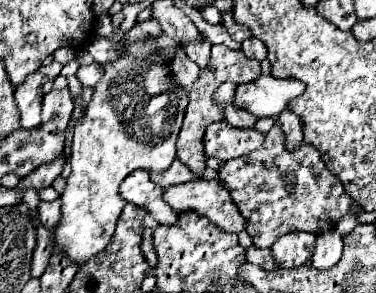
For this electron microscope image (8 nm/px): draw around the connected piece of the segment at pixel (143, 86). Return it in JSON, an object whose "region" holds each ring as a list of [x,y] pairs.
{"region":[[[115,36],[113,42],[117,44],[117,48],[123,50],[123,56],[117,62],[103,64],[105,74],[93,88],[95,92],[91,102],[85,108],[83,122],[79,122],[75,128],[73,142],[71,142],[71,156],[69,156],[71,174],[61,194],[61,220],[57,222],[55,228],[51,228],[53,250],[63,252],[65,258],[77,266],[85,264],[89,258],[99,254],[109,244],[115,232],[115,222],[121,214],[121,208],[125,206],[117,190],[123,178],[129,176],[137,168],[161,172],[171,166],[175,158],[177,134],[183,122],[185,106],[189,102],[187,94],[177,84],[173,84],[167,70],[169,56],[175,54],[179,48],[177,40],[161,36],[161,38],[147,38],[127,46],[121,42],[121,36]]]}

